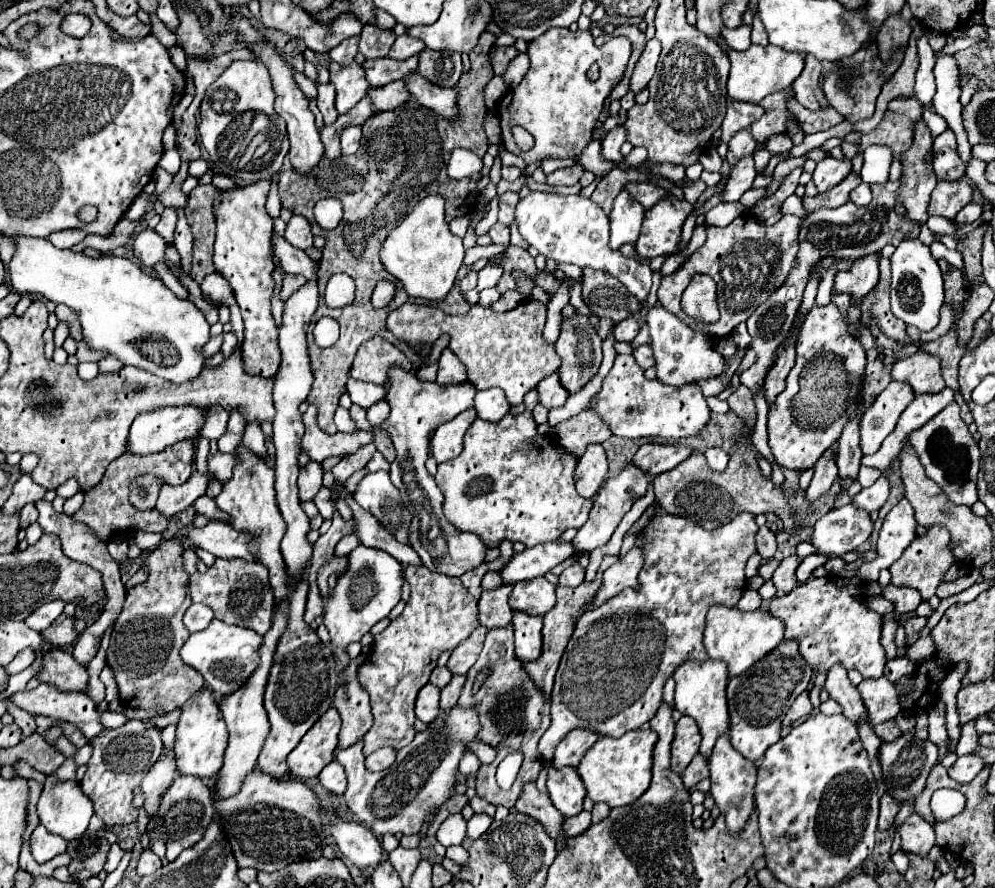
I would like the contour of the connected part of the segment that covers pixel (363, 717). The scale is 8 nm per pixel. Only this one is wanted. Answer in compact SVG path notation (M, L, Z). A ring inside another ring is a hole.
M364 655L350 661L348 671L348 691L344 691L344 699L340 699L340 691L334 697L334 707L338 709L342 717L342 729L338 735L338 749L346 749L356 745L372 727L372 713L370 713L370 701L368 693L362 691L362 687L356 683L356 671L360 663L364 663Z

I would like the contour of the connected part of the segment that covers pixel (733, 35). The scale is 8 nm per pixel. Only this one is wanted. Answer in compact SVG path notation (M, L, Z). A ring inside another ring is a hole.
M740 25L740 27L736 27L736 29L728 29L728 27L724 27L724 29L720 29L720 35L726 39L726 43L732 47L732 49L742 49L742 47L750 47L752 43L750 43L750 27L746 27L746 25Z

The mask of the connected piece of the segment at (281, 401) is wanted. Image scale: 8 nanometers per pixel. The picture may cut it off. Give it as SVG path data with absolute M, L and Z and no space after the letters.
M306 281L288 301L284 301L284 323L278 331L278 341L280 341L280 351L282 351L282 363L280 369L274 377L274 407L276 407L276 417L274 417L274 445L276 445L276 503L278 509L288 525L288 531L282 539L282 555L288 567L290 577L298 577L310 563L312 559L312 547L306 541L306 533L310 529L310 519L300 507L298 491L296 491L296 475L298 475L298 455L300 455L300 441L304 435L304 423L302 423L302 413L300 405L306 401L310 389L312 389L312 367L310 367L310 357L308 357L308 343L306 343L306 329L310 325L310 317L314 315L318 307L318 285L316 281Z

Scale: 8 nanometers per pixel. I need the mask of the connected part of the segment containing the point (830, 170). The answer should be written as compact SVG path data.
M826 155L816 171L814 171L814 185L820 193L836 187L842 179L846 179L846 175L852 171L852 163L844 157L844 159L834 159L832 155Z

